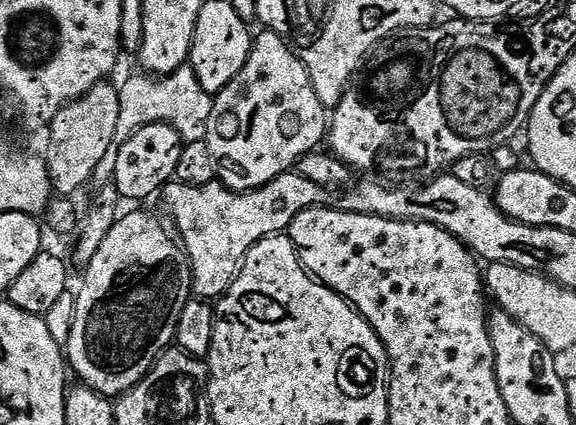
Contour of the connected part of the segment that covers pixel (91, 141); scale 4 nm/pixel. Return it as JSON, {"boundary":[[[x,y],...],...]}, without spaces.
{"boundary":[[[113,82],[97,83],[87,95],[82,95],[62,107],[60,113],[48,125],[50,131],[50,153],[45,156],[49,167],[53,190],[62,197],[74,197],[93,180],[96,167],[107,153],[116,136],[119,124],[120,97],[119,88]]]}

